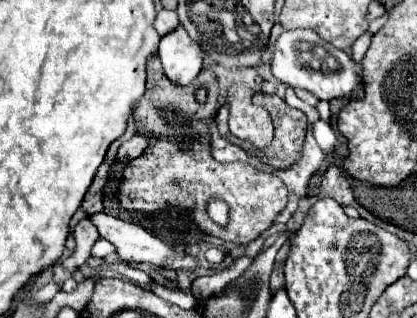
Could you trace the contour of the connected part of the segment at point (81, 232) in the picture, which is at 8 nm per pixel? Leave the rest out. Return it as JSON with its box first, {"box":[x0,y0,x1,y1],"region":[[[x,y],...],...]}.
{"box":[62,218,100,272],"region":[[[88,218],[80,220],[80,222],[76,224],[76,228],[74,228],[72,234],[74,234],[74,238],[76,238],[76,250],[72,252],[70,258],[66,258],[66,260],[62,262],[62,266],[64,266],[68,272],[76,272],[76,270],[88,260],[94,242],[100,238],[100,234],[96,232],[96,226],[92,226]]]}

